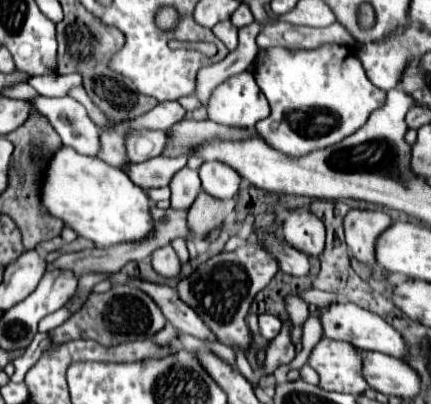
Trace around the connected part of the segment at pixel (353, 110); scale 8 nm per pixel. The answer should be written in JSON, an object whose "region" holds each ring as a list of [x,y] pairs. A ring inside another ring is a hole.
{"region":[[[274,47],[274,51],[258,51],[256,59],[262,67],[258,67],[254,77],[272,109],[270,117],[256,124],[256,131],[271,147],[294,159],[340,143],[344,137],[358,131],[370,111],[382,107],[382,99],[386,99],[386,91],[370,83],[348,47],[318,47],[318,51],[286,51],[284,47]]]}

